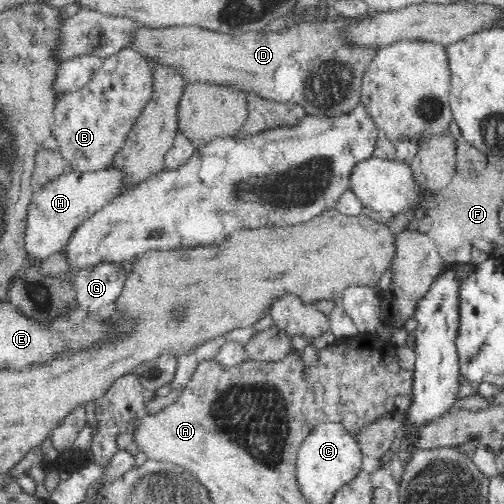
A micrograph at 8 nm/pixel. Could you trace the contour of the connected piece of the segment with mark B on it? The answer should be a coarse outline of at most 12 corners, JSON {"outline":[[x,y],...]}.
{"outline":[[128,46],[62,95],[52,134],[73,170],[112,165],[150,98]]}

